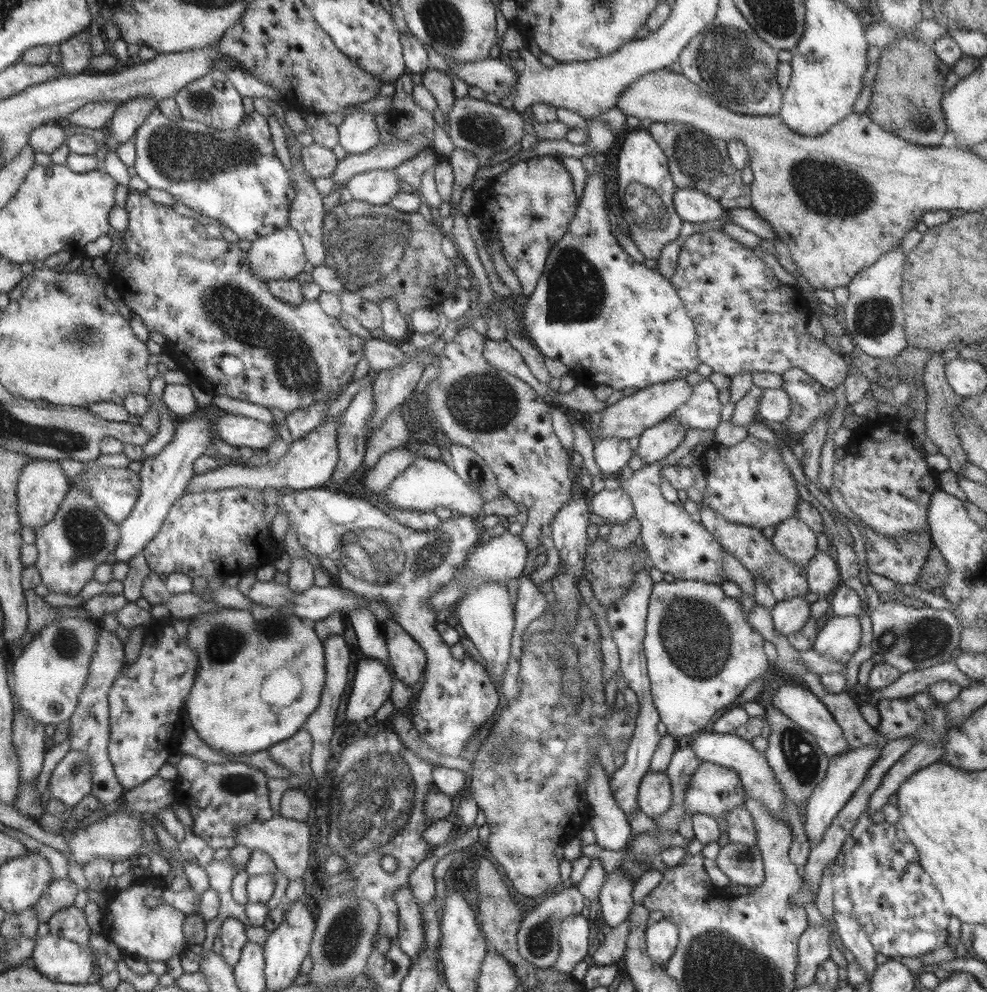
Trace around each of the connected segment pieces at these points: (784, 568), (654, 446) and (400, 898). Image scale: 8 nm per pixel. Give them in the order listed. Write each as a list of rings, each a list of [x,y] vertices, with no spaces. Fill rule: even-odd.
[[[708,505],[699,506],[700,523],[708,530],[726,552],[733,554],[756,577],[760,577],[774,592],[777,602],[788,601],[794,597],[804,597],[809,592],[807,571],[795,562],[790,562],[778,552],[775,540],[768,540],[762,530],[750,526],[728,522],[726,517],[718,516]]]
[[[670,415],[656,426],[644,430],[640,435],[635,454],[638,454],[646,465],[660,462],[678,448],[678,444],[686,436],[687,430],[688,428],[682,426],[677,420],[673,420]]]
[[[410,887],[393,890],[392,898],[399,908],[399,949],[412,960],[424,952],[424,930],[419,904]]]

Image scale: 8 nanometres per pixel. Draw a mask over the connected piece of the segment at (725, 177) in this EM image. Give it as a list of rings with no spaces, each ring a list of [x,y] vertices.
[[[653,122],[649,132],[665,152],[669,171],[677,187],[701,190],[725,209],[751,208],[751,185],[742,182],[741,171],[733,166],[725,140],[711,139],[692,126],[672,122]]]

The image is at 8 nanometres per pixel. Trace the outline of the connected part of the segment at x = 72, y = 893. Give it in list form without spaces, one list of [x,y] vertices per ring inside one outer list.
[[[70,877],[53,880],[47,892],[43,894],[32,909],[36,909],[40,922],[47,922],[51,914],[74,904],[78,886]]]

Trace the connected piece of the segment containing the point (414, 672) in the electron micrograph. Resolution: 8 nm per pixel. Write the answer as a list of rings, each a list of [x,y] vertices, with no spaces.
[[[394,618],[385,621],[384,630],[395,678],[410,687],[420,684],[427,663],[424,649]]]

